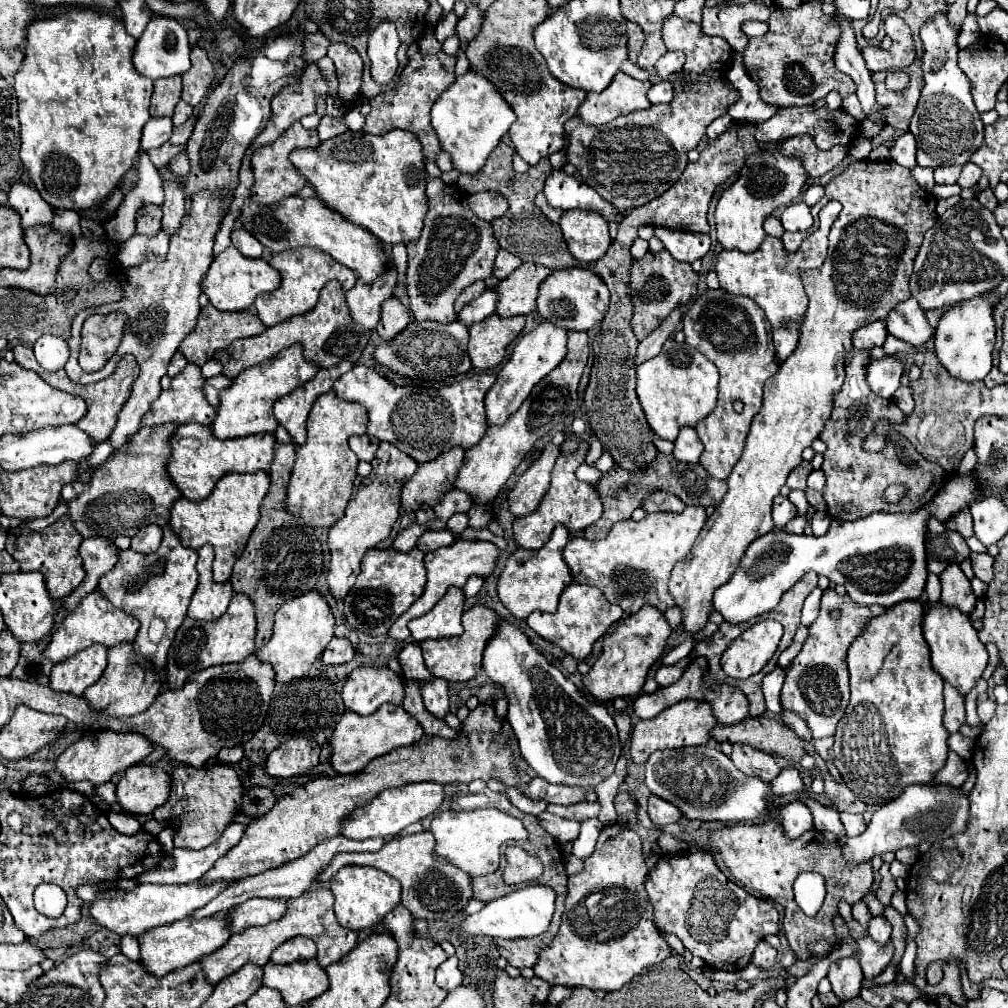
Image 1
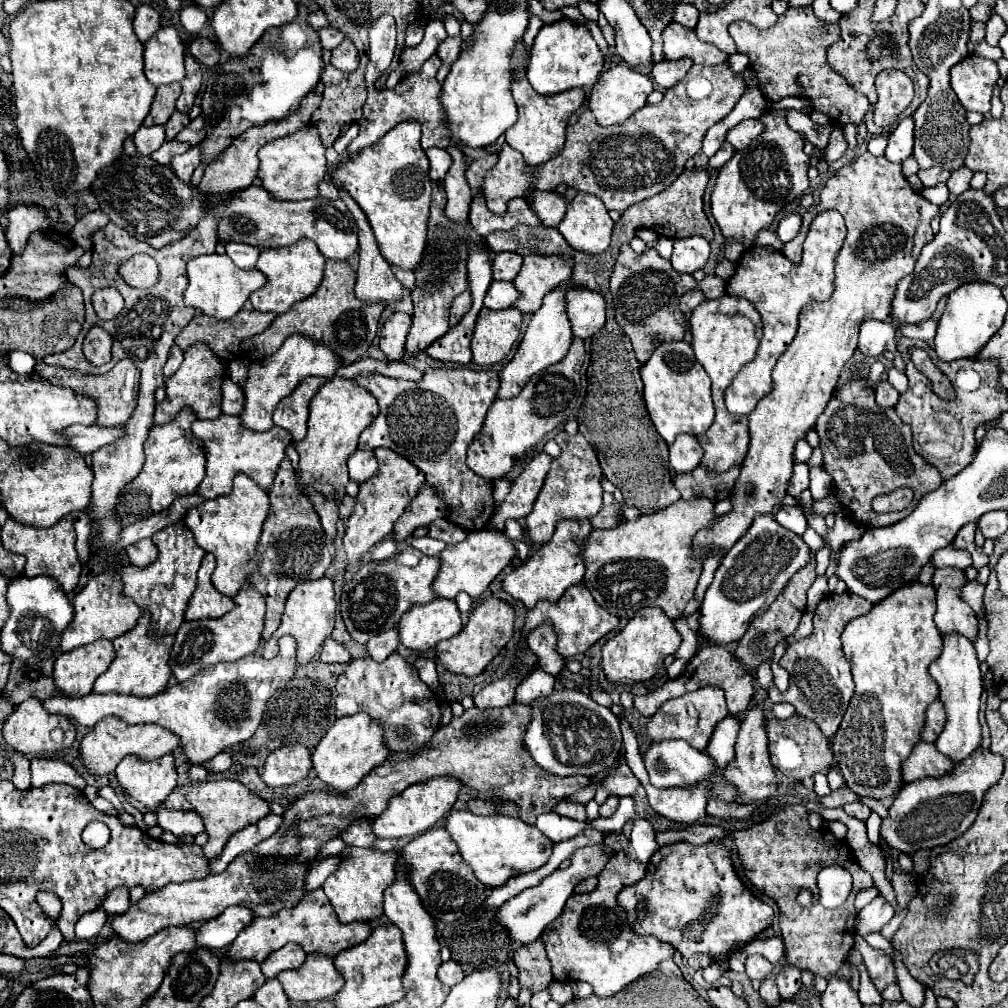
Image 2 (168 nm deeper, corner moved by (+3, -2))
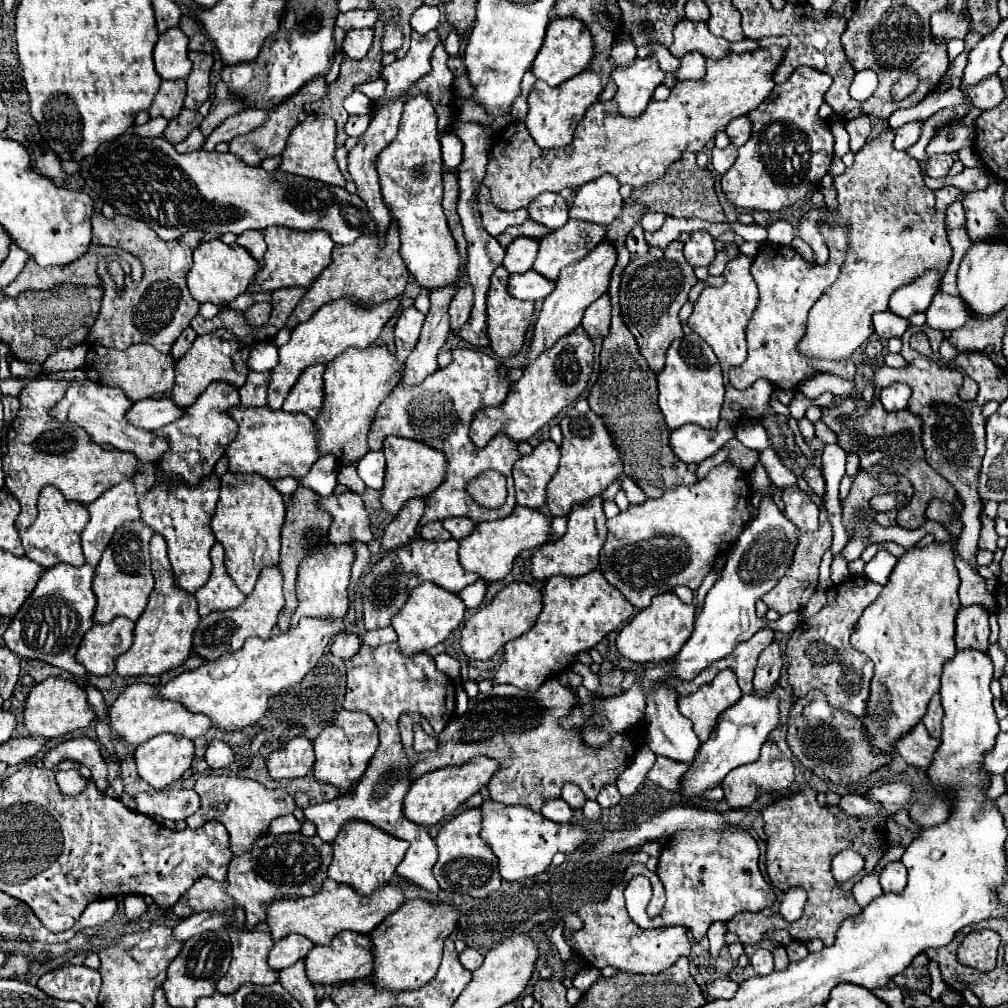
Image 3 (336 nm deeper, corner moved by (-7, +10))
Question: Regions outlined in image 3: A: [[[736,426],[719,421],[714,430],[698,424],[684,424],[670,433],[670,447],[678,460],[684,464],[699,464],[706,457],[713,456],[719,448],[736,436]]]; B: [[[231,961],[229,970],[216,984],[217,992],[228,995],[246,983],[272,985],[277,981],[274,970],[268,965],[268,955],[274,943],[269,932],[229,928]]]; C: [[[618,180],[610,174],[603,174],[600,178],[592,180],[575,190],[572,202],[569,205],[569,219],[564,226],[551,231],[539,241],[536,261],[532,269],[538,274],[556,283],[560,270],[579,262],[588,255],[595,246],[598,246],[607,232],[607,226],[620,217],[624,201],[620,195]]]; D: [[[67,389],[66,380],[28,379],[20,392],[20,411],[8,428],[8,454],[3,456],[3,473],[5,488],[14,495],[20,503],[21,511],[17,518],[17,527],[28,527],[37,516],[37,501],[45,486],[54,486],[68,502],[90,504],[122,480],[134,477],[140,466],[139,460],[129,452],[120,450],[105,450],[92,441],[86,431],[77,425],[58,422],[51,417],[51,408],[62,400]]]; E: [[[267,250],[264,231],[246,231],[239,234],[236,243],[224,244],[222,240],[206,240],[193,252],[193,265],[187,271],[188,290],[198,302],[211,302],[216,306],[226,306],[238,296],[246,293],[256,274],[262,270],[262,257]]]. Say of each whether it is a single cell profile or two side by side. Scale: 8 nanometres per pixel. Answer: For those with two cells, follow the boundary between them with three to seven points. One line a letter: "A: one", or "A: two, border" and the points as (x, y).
A: one
B: one
C: two, border (569, 219), (584, 219), (606, 227)
D: one
E: two, border (236, 243), (248, 252), (260, 261)

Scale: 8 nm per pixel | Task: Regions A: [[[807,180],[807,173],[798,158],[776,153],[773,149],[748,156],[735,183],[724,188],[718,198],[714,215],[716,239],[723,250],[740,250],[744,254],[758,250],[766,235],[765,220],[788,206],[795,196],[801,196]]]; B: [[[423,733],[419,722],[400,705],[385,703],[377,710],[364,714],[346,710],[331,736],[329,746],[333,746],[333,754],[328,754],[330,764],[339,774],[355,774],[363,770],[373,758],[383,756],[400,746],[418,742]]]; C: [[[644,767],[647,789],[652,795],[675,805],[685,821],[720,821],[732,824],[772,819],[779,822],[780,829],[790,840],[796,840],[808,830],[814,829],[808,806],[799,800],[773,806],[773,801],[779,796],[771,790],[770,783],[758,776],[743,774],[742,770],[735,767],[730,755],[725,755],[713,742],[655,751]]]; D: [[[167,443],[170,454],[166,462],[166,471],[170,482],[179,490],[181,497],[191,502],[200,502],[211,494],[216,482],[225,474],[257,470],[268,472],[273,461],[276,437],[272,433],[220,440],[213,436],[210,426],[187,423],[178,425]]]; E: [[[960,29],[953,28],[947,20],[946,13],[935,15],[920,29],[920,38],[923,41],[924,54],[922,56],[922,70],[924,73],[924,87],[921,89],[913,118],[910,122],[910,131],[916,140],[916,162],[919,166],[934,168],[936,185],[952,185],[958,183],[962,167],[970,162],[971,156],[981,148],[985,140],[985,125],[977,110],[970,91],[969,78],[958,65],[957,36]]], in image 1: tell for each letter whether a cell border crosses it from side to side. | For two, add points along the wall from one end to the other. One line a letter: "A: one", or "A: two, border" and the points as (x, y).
A: one
B: one
C: one
D: one
E: two, border (962, 166), (957, 164), (941, 165), (934, 169)

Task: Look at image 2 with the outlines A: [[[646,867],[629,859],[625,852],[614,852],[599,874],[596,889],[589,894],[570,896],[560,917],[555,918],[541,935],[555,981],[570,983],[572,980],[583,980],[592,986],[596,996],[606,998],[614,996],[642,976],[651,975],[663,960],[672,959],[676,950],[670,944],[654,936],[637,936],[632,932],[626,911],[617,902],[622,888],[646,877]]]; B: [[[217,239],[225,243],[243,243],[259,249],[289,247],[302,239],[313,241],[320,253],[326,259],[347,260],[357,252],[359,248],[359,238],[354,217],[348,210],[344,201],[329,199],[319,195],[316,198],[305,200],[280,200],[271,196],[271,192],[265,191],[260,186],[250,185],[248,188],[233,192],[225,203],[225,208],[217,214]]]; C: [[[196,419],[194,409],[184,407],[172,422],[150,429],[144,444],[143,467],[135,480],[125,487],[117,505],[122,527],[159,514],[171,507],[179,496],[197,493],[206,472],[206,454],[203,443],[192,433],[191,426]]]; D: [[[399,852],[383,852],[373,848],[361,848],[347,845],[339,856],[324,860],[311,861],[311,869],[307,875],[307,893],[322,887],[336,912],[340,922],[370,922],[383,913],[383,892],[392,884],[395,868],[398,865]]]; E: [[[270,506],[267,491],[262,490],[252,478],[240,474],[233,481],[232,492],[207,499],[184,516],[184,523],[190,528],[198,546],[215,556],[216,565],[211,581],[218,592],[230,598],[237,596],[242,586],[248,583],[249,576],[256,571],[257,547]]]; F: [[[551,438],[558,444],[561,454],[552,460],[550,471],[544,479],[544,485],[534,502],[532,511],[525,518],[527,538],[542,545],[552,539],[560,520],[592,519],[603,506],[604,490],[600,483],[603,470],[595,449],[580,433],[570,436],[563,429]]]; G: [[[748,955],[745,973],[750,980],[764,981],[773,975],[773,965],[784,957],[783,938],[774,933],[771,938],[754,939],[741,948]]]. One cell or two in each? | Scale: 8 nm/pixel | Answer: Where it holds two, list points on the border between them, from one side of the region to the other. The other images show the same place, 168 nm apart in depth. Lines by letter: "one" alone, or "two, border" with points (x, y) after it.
A: one
B: one
C: one
D: two, border (339, 856), (338, 867), (321, 883), (322, 886)
E: one
F: one
G: two, border (748, 955), (758, 953), (773, 964)

